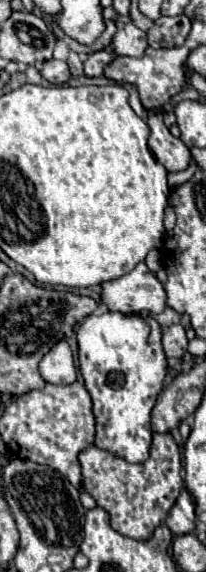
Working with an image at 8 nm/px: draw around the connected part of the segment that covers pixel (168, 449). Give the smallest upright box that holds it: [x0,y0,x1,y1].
[78,433,184,539]

